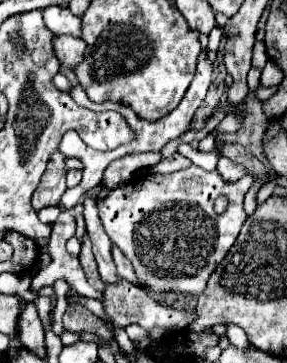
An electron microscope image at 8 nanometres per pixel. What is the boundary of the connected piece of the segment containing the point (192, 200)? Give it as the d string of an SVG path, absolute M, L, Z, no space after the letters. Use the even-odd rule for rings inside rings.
M189 166L173 174L133 178L97 200L97 208L111 242L131 260L139 286L155 294L177 292L199 296L247 218L243 196L251 184L251 176L239 182L227 182L217 170L205 172L197 166ZM219 196L225 196L229 202L223 214L215 212L215 200Z

